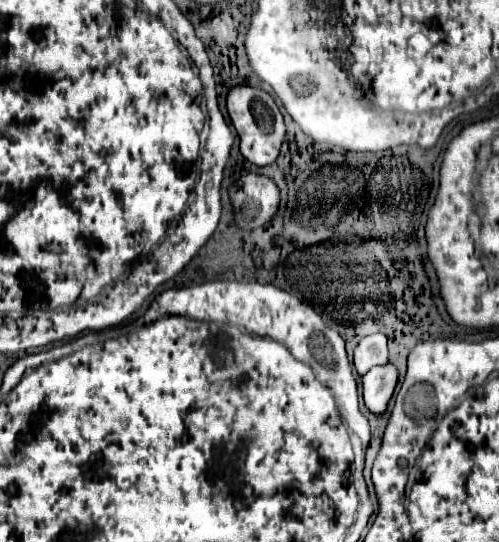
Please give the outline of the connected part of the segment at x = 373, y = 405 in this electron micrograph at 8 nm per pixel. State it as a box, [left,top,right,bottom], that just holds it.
[362,364,398,414]

